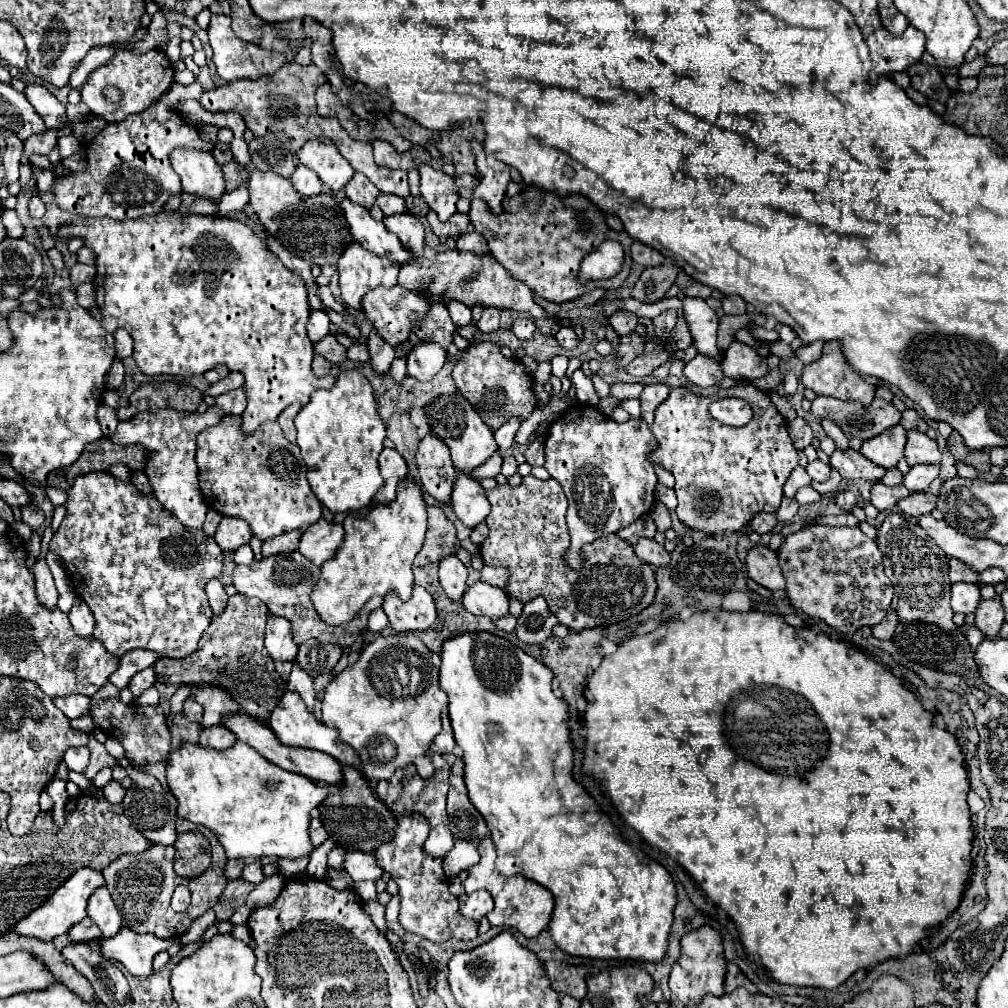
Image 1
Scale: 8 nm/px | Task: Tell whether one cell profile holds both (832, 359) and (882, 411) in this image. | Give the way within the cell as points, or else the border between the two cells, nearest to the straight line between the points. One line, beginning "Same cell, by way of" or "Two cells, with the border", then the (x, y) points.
Two cells, with the border (816, 396), (828, 396), (844, 401), (856, 400), (858, 403), (863, 404), (864, 407), (867, 407), (869, 404), (872, 404), (874, 397), (876, 397)

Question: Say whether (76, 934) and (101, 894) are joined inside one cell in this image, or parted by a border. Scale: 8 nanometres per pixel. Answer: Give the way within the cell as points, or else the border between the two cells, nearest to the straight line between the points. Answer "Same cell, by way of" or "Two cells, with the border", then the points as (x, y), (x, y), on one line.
Two cells, with the border (87, 917), (91, 918), (91, 920), (93, 920), (93, 922), (95, 922), (95, 924), (97, 924), (97, 926), (101, 929), (102, 937)

